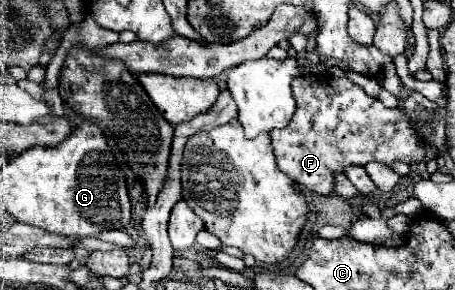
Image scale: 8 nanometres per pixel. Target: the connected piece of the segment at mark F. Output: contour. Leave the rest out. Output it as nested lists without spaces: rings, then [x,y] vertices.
[[[305,74],[297,76],[291,84],[293,98],[297,102],[297,110],[291,122],[285,128],[275,128],[269,132],[273,140],[273,150],[277,158],[277,166],[291,176],[297,184],[317,192],[317,194],[331,194],[333,192],[333,170],[343,170],[349,164],[365,166],[371,160],[389,164],[393,160],[401,162],[419,162],[425,156],[423,146],[417,140],[415,130],[411,128],[407,116],[399,108],[385,108],[377,98],[367,96],[357,84],[351,84],[347,78],[333,78],[329,74]]]

